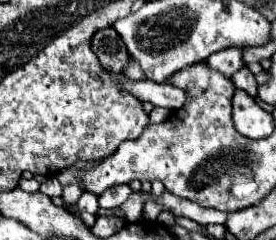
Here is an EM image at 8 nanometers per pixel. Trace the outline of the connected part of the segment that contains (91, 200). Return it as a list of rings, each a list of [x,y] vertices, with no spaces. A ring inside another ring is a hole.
[[[83,192],[79,202],[77,202],[77,208],[79,210],[89,210],[91,214],[97,214],[99,210],[99,204],[97,204],[97,196],[93,192]]]

